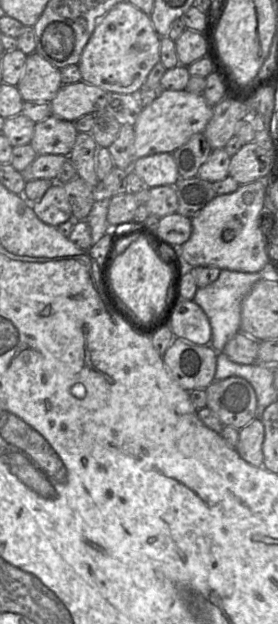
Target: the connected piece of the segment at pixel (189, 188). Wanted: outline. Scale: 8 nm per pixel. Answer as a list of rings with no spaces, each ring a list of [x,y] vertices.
[[[192,177],[179,179],[175,185],[178,199],[177,213],[192,218],[217,194],[213,182]]]

